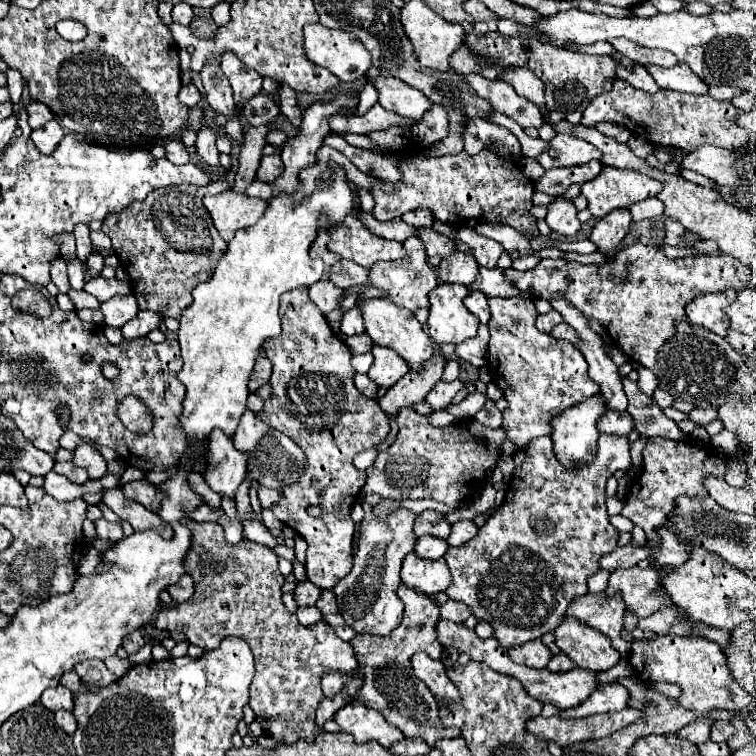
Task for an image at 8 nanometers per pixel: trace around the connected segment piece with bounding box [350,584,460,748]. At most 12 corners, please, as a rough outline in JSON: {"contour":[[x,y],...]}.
{"contour":[[398,588],[406,610],[388,636],[350,644],[364,676],[356,700],[406,738],[460,736],[414,676],[416,652],[442,652],[438,604]]}

